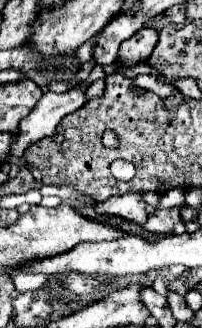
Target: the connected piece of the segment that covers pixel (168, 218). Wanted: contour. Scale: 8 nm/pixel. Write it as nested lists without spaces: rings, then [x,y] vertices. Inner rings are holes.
[[[171,208],[171,210],[155,210],[153,214],[149,214],[147,222],[143,224],[143,228],[151,234],[173,234],[173,226],[179,222],[179,210]]]

